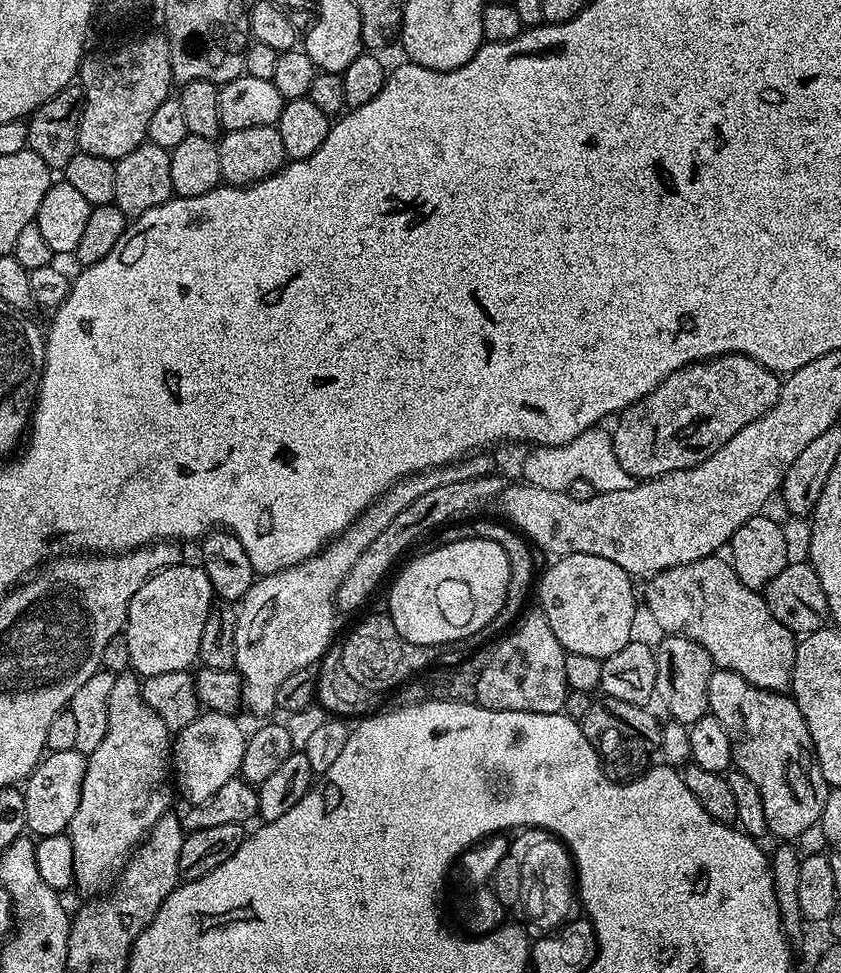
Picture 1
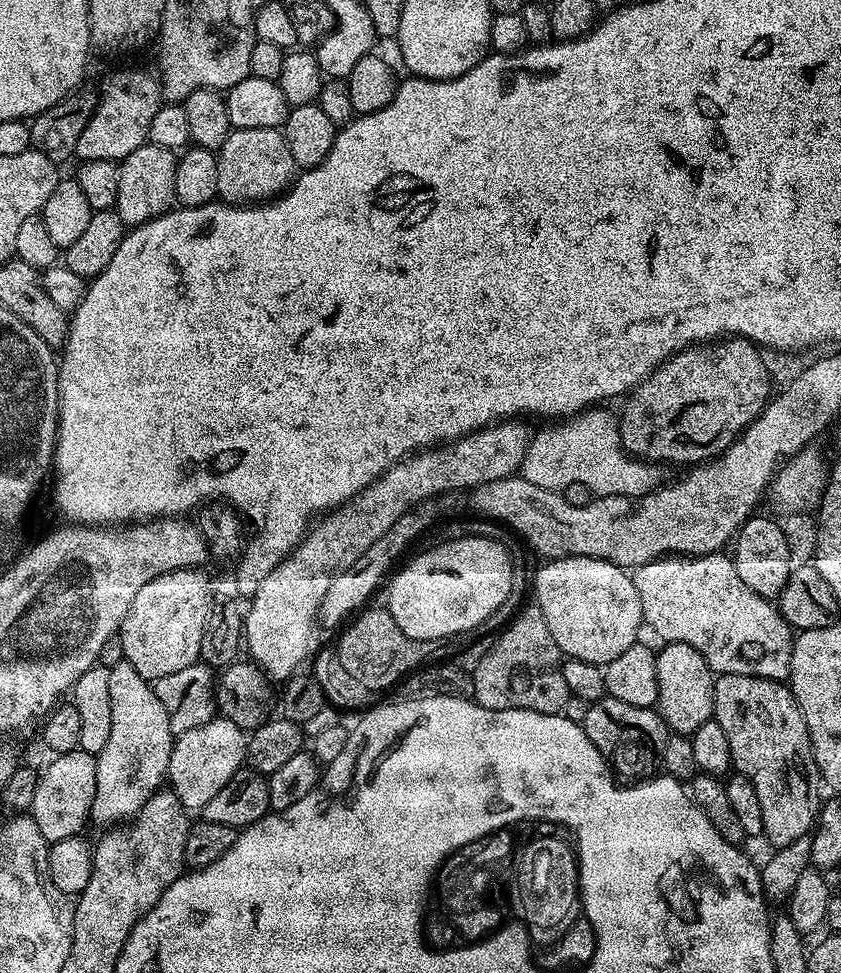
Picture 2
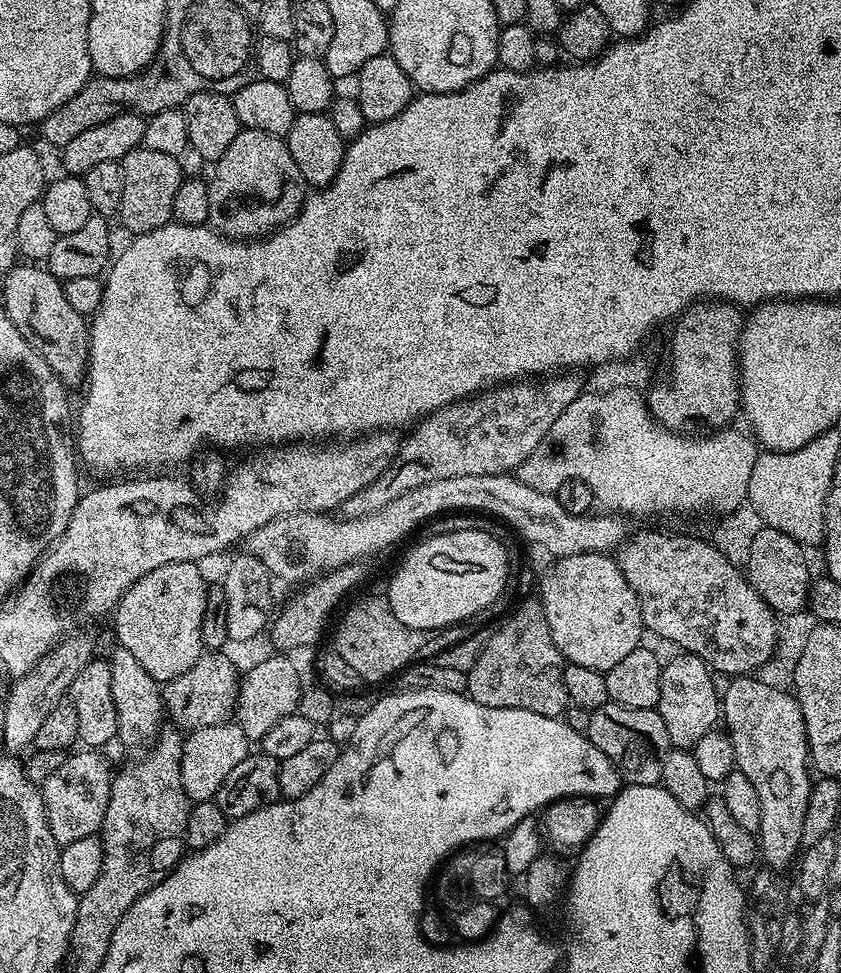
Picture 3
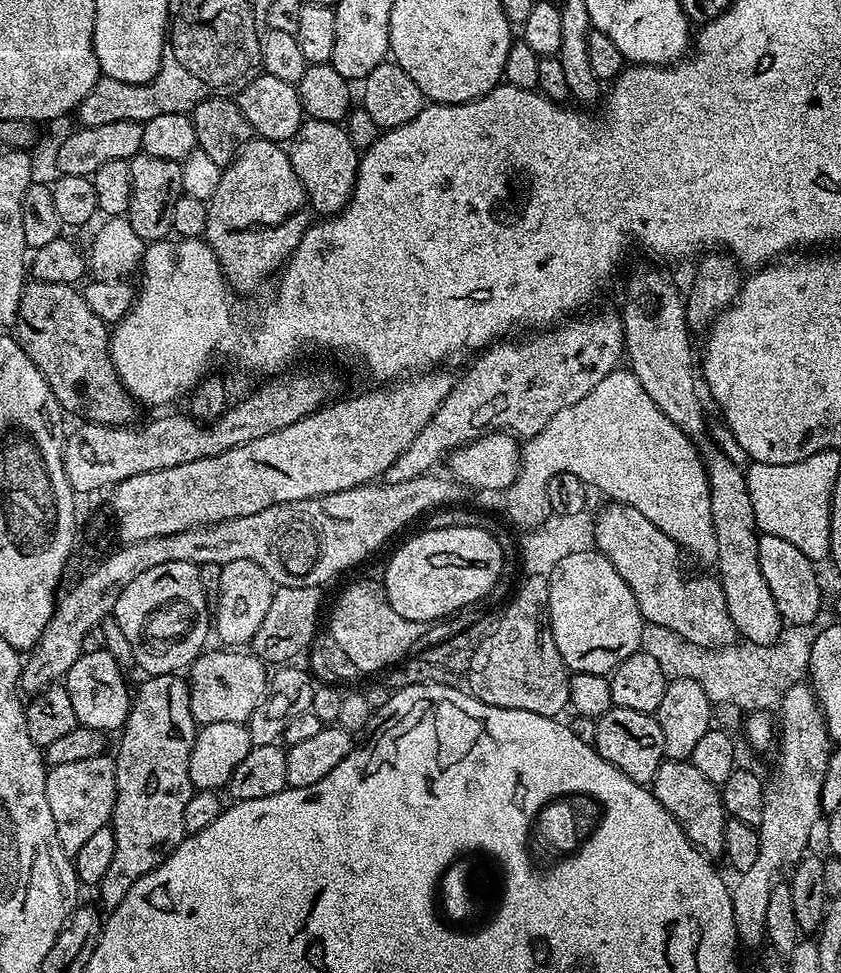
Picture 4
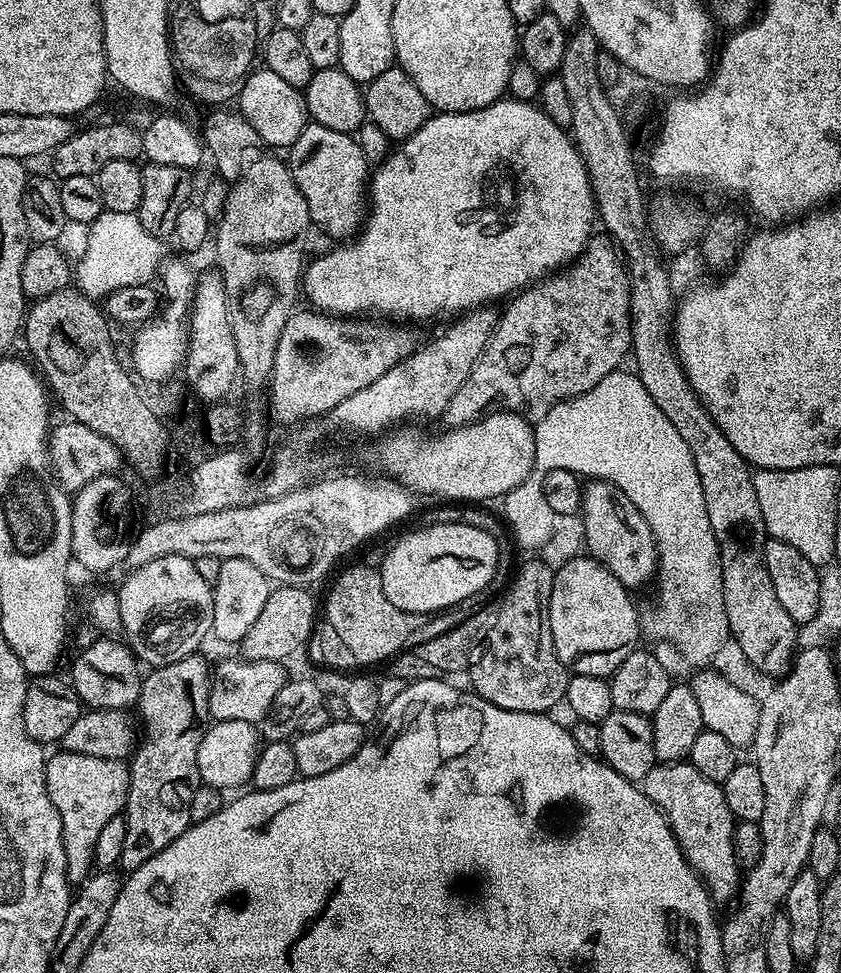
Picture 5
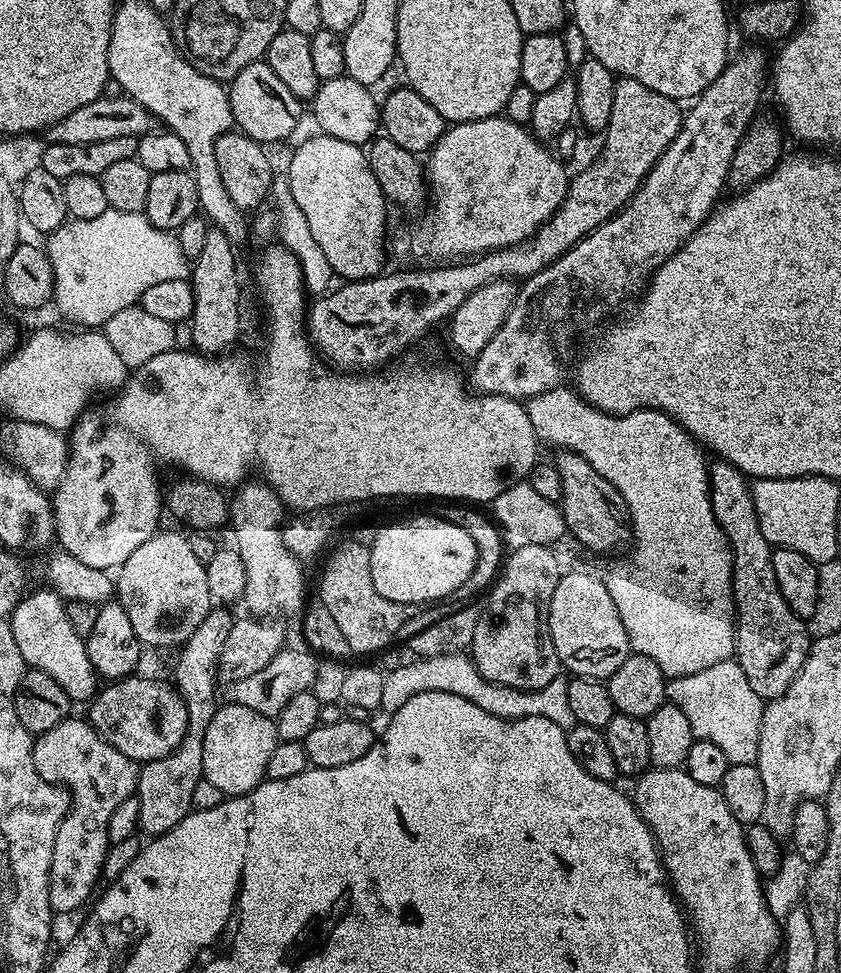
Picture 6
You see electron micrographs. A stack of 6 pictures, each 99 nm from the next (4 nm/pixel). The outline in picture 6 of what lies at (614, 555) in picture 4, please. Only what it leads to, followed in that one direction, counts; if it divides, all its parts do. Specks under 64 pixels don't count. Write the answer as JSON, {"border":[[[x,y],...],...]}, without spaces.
{"border":[[[560,450],[555,454],[554,463],[562,478],[559,510],[565,518],[567,535],[585,544],[592,552],[612,552],[623,544],[625,547],[630,540],[630,521],[622,494],[576,452]]]}

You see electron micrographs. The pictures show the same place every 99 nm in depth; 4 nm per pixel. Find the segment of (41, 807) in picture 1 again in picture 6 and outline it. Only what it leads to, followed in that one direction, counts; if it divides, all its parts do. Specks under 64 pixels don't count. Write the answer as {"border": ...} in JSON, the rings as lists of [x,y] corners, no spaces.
{"border":[[[69,718],[39,733],[32,742],[32,757],[43,780],[63,782],[68,789],[68,812],[58,826],[50,858],[48,893],[53,913],[72,912],[89,903],[92,887],[96,879],[101,879],[110,847],[110,814],[114,814],[115,808],[126,802],[126,798],[134,795],[136,783],[140,781],[140,768],[104,740],[84,718]]]}

